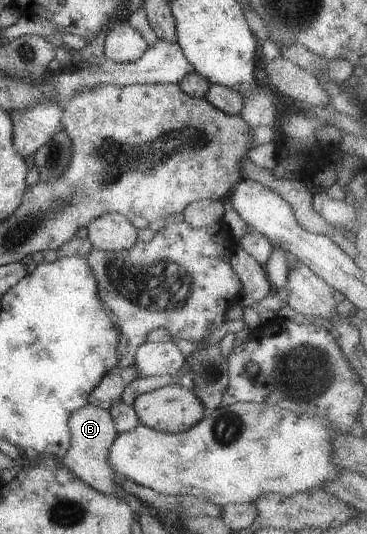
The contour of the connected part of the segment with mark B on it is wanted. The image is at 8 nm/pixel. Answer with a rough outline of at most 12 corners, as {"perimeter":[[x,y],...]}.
{"perimeter":[[89,403],[67,418],[60,463],[78,480],[139,510],[112,480],[106,460],[116,433],[107,410]]}

